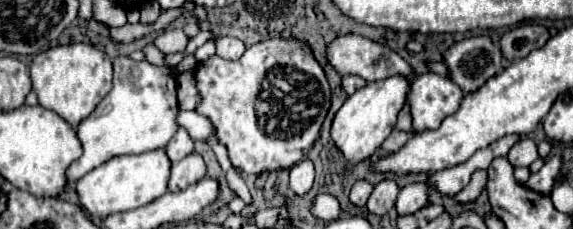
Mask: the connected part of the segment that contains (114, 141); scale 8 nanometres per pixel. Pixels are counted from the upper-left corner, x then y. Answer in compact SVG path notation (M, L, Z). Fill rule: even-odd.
M128 56L114 58L114 88L76 130L84 146L84 154L68 168L70 184L78 182L84 174L114 156L164 148L180 128L176 122L178 112L176 80L170 68L154 66L148 60L134 62Z

